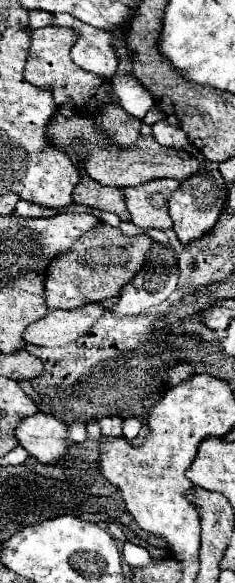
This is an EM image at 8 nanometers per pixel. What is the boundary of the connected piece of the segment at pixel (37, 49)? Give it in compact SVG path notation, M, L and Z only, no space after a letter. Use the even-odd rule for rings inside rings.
M45 26L45 28L35 28L35 30L29 28L29 34L31 34L31 48L29 48L29 58L27 58L27 66L25 66L25 80L29 80L35 86L53 88L53 96L59 106L65 100L71 100L75 104L75 108L87 116L93 116L93 112L101 104L117 102L111 80L99 78L73 64L73 60L69 56L69 50L75 42L71 28L61 28L61 26Z

